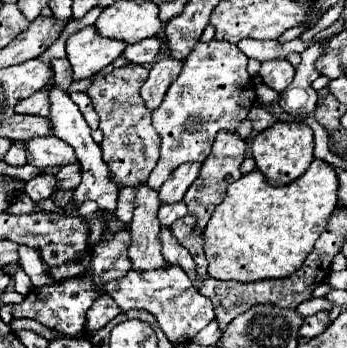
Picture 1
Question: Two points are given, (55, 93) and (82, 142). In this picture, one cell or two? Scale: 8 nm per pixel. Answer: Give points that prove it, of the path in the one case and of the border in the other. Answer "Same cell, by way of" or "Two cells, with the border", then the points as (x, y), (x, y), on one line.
Same cell, by way of (66, 120)

